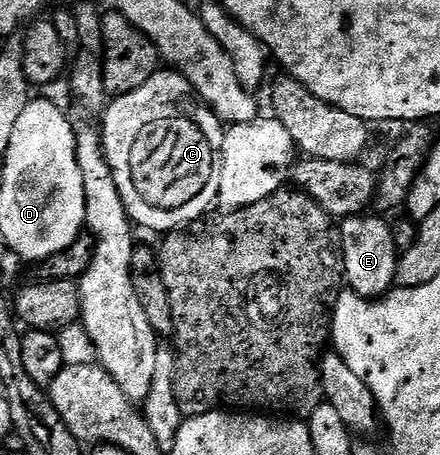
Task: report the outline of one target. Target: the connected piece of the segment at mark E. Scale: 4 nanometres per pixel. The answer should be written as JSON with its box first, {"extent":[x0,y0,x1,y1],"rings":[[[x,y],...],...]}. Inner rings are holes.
{"extent":[338,215,398,302],"rings":[[[363,215],[349,216],[339,221],[338,247],[344,261],[344,278],[347,287],[368,302],[387,297],[396,284],[398,253],[393,229],[380,220],[364,220]],[[392,288],[392,289],[391,289]]]}

